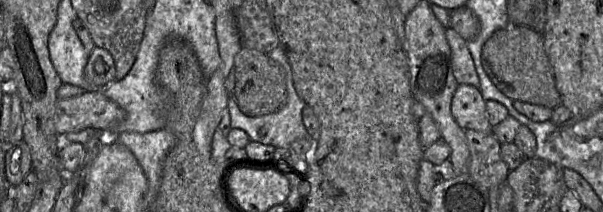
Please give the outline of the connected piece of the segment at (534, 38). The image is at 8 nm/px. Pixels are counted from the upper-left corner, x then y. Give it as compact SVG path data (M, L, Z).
M509 24L495 31L483 45L481 63L491 82L509 99L551 109L561 104L553 69L544 48L543 35L532 28Z

